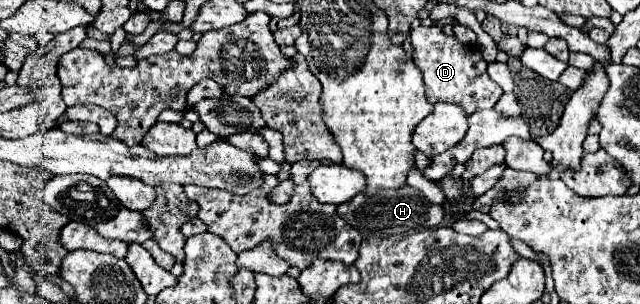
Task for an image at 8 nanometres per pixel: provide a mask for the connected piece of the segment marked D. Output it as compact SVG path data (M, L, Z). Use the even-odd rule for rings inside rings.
M417 27L411 31L411 45L413 45L413 61L423 73L425 93L429 103L445 101L445 103L459 103L467 115L477 109L489 109L485 105L495 105L501 97L501 89L489 79L487 63L481 57L477 45L463 45L455 37L447 37L441 27Z

